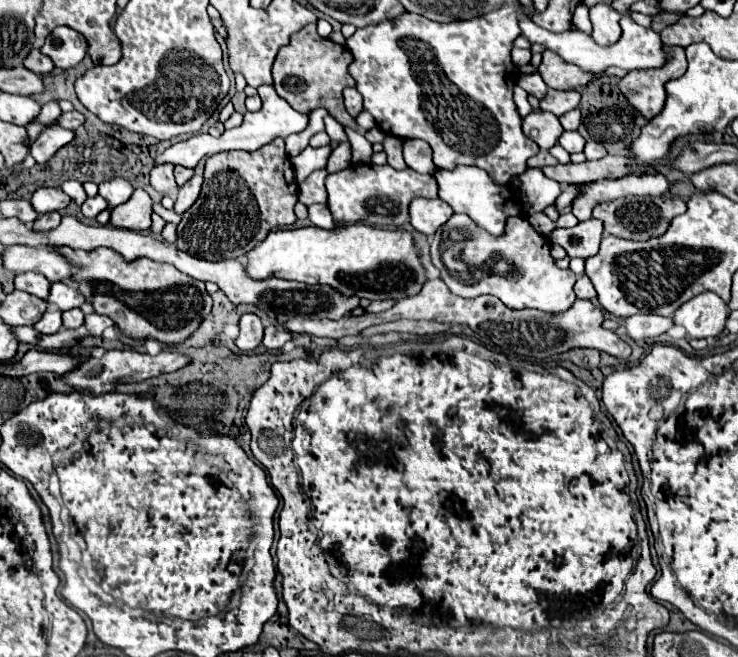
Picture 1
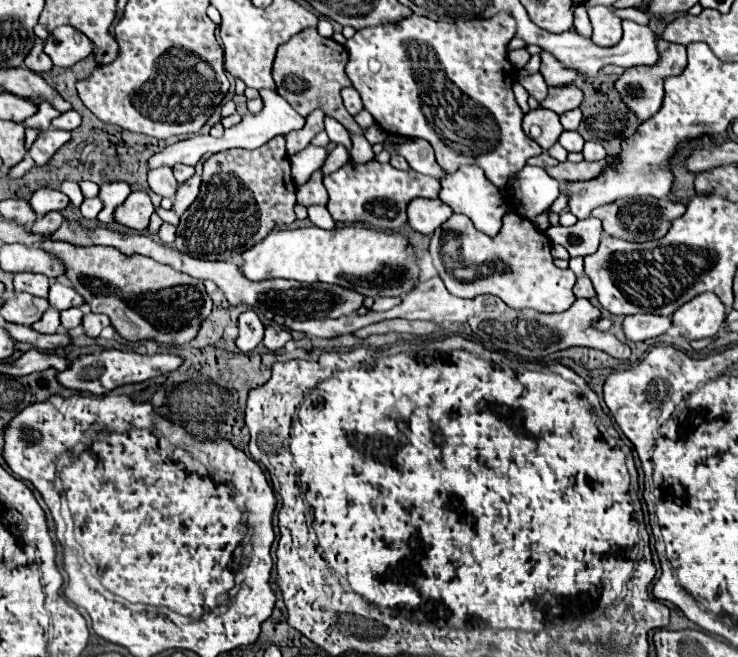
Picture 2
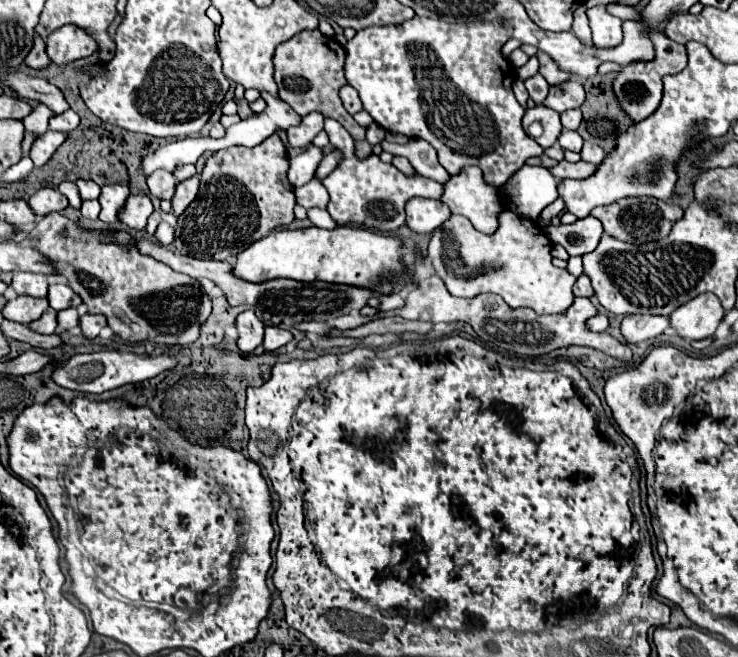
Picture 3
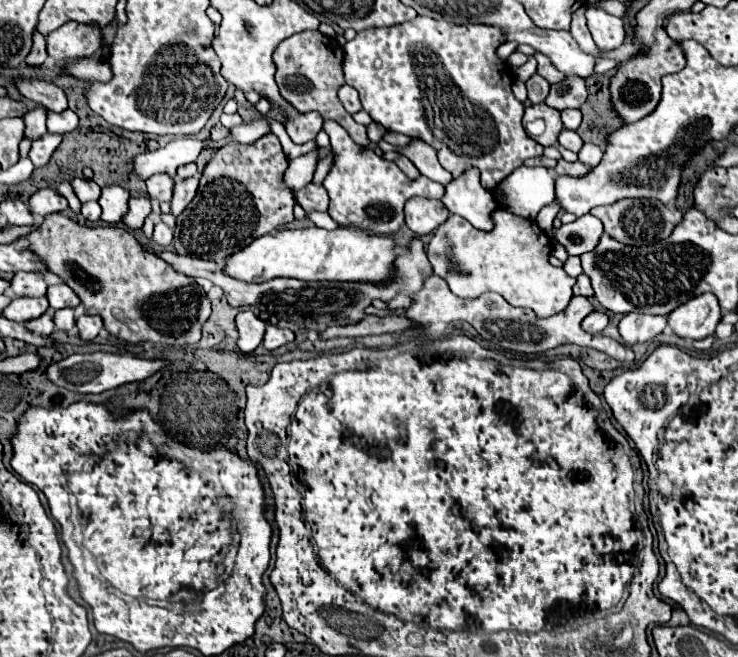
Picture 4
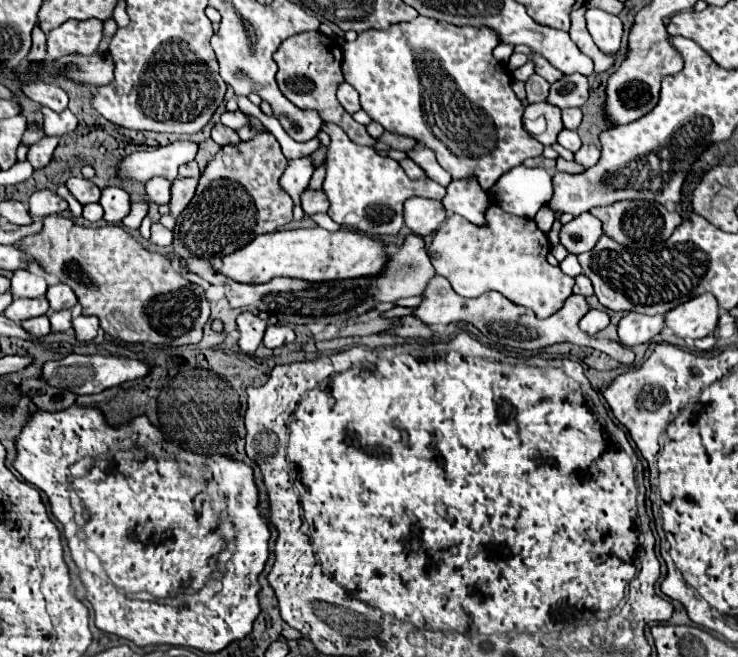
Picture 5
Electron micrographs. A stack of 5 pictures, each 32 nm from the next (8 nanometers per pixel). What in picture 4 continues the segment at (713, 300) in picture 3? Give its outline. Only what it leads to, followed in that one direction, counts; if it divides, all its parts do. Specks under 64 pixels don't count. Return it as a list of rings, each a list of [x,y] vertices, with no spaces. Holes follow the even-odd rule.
[[[700,294],[668,314],[668,326],[680,338],[700,340],[712,336],[720,322],[720,306],[714,294]]]

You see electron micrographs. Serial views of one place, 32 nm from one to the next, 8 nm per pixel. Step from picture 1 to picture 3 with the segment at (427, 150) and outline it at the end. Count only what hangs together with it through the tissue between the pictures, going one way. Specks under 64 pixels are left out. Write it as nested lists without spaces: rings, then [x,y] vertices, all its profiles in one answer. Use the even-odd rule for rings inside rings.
[[[386,140],[380,144],[384,151],[400,154],[400,156],[408,158],[410,164],[416,168],[416,172],[422,174],[422,176],[428,176],[428,178],[432,178],[432,180],[436,180],[440,184],[444,184],[450,178],[450,174],[444,168],[440,168],[440,162],[436,158],[436,150],[430,144],[426,144],[424,140],[410,140],[404,146]]]

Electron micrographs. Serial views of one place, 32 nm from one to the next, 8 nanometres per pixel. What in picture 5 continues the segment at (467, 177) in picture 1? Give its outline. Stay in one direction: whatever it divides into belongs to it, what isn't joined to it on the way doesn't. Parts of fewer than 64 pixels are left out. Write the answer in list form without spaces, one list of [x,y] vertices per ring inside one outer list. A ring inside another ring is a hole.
[[[454,180],[446,188],[446,196],[442,200],[448,212],[460,214],[472,224],[484,224],[484,210],[492,204],[488,192],[484,192],[476,180]]]

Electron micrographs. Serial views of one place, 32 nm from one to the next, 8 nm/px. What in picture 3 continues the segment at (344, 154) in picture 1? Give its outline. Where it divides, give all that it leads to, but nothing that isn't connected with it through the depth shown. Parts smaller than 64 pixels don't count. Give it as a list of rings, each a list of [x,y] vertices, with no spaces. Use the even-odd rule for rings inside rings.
[[[338,150],[326,154],[324,160],[320,162],[320,168],[316,170],[316,178],[318,178],[318,180],[324,180],[324,178],[326,178],[334,168],[336,168],[336,164],[340,162],[340,158],[342,158],[342,154],[340,154]]]

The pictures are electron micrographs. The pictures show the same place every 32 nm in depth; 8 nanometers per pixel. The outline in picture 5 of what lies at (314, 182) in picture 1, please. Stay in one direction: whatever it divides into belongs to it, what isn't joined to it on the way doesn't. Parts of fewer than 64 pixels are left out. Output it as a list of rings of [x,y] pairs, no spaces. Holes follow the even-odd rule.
[[[306,190],[302,194],[302,208],[308,216],[314,216],[314,214],[324,214],[328,212],[328,200],[324,196],[324,192],[312,192],[312,190]]]

